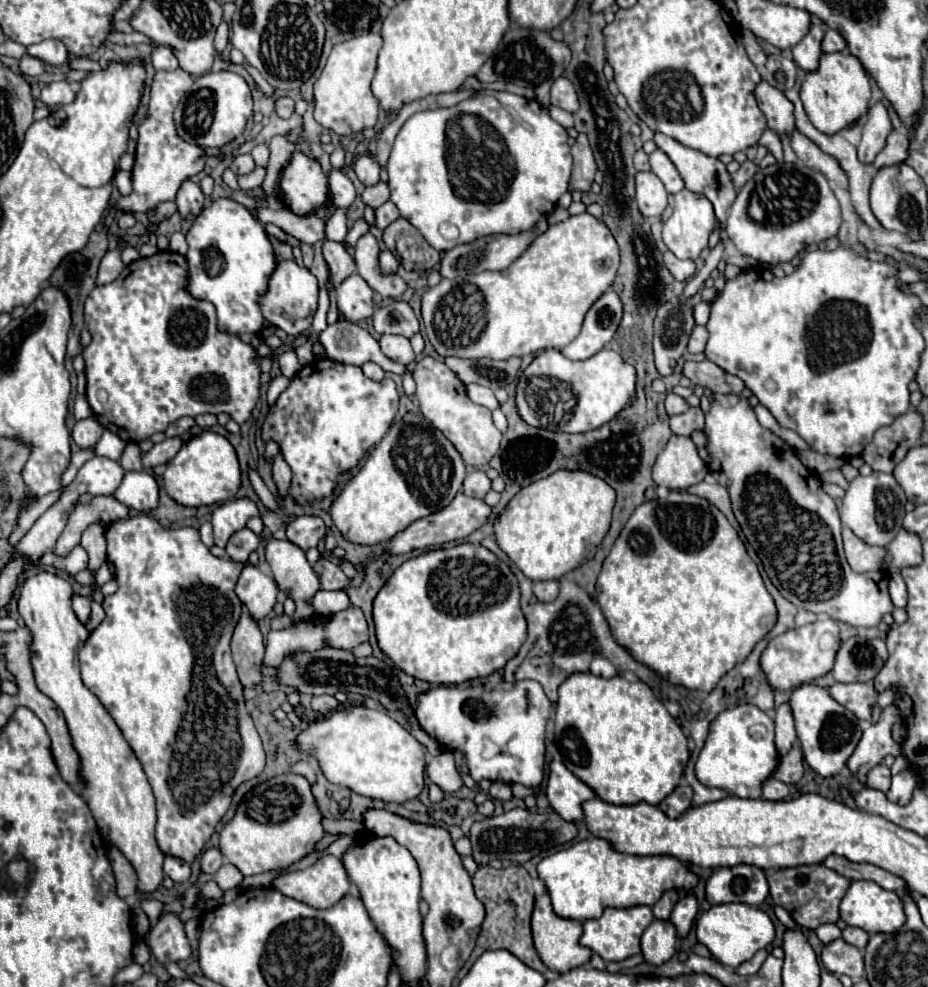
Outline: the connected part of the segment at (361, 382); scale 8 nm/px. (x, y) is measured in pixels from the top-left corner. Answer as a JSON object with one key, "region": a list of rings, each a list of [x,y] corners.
{"region":[[[324,357],[316,359],[310,365],[304,365],[292,377],[288,389],[268,409],[266,419],[262,423],[262,441],[278,443],[284,461],[292,469],[290,495],[298,505],[306,505],[312,501],[322,501],[334,493],[338,477],[354,469],[366,455],[366,451],[372,449],[388,433],[396,411],[398,411],[398,391],[392,379],[386,377],[376,383],[368,379],[360,367],[336,363]]]}

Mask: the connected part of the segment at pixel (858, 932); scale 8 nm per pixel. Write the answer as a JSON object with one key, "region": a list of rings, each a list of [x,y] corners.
{"region":[[[846,927],[842,931],[842,939],[862,951],[866,947],[866,943],[868,943],[868,933],[862,931],[862,929],[858,929],[858,927]]]}

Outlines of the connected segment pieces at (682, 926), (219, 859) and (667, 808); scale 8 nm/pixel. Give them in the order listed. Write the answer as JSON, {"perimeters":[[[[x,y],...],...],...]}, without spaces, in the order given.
{"perimeters":[[[[688,893],[688,895],[680,897],[678,905],[672,909],[672,915],[670,915],[670,921],[676,927],[678,937],[686,937],[690,933],[696,913],[698,913],[698,903],[696,903],[694,895]]],[[[208,849],[208,851],[204,851],[202,861],[200,861],[202,871],[204,871],[204,873],[210,873],[210,875],[216,873],[222,863],[224,863],[224,857],[222,857],[222,853],[220,853],[218,849]]],[[[678,785],[658,807],[668,815],[668,817],[678,817],[682,809],[688,809],[692,803],[692,787],[690,785]]]]}

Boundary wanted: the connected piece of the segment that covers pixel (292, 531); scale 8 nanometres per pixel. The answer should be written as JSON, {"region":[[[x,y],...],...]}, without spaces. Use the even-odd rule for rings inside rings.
{"region":[[[302,515],[302,517],[294,519],[292,523],[288,523],[288,527],[286,527],[286,537],[294,545],[298,545],[302,551],[316,547],[320,543],[320,539],[324,537],[324,533],[326,533],[324,521],[320,517],[312,517],[312,515]]]}

